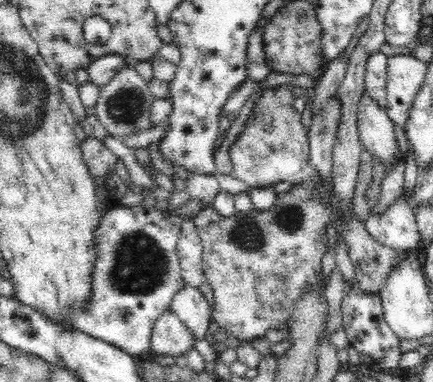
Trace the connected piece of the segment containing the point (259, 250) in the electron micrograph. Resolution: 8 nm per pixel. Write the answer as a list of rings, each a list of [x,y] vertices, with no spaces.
[[[336,96],[312,116],[307,132],[310,164],[316,170],[316,177],[312,181],[296,185],[288,193],[276,194],[274,205],[266,211],[252,208],[246,212],[236,211],[232,217],[221,217],[211,206],[206,206],[194,217],[193,222],[203,245],[204,279],[210,283],[214,292],[212,318],[220,326],[223,335],[232,335],[240,342],[252,342],[255,338],[264,339],[269,329],[285,329],[294,303],[321,278],[322,257],[329,245],[326,227],[332,220],[331,209],[323,195],[332,190],[333,147],[340,118],[341,104]]]

